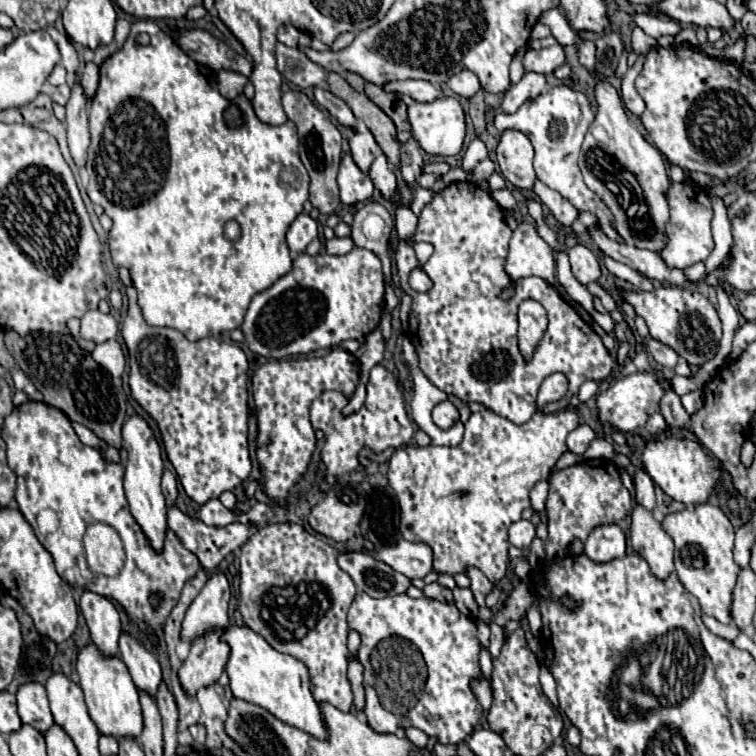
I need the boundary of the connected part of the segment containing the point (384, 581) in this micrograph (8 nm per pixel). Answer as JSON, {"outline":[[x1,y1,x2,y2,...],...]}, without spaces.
{"outline":[[366,552,340,554,338,564,344,572,352,576,358,590,374,598,398,596,412,586,410,578,402,576,400,572,394,572,390,566,374,560,372,556,366,556]]}

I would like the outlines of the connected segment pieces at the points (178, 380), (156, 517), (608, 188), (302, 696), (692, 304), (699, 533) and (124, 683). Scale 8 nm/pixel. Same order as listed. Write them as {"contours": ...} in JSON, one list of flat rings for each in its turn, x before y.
{"contours":[[[128,286,126,290,128,294,128,312,126,312,126,318,122,322,122,338,126,342,126,348,128,348,128,356,130,356,130,390,132,390,132,398,144,408,144,412,156,422,160,434,162,434,162,442,164,450,166,450,166,456,168,460,172,462,176,474,178,474,178,480,180,484,184,486,186,494,196,502,196,504,206,504,208,500,212,498,218,498,222,492,226,490,236,490,244,484,244,480,249,477,250,468,250,455,248,449,248,442,246,442,246,436,248,436,248,360,246,360,246,354,236,346,236,344,226,344,218,338,206,338,206,340,198,340,198,342,190,342,182,332,178,330,172,330,172,328,156,328,156,326,150,326,146,324,146,320,142,318,142,312,140,312,140,306,136,302,136,290,134,286]],[[132,416,130,420,124,422,122,426,122,438,124,438,124,448,128,450,128,462,126,462,126,474,124,474,124,490,126,490,126,500,130,504,130,512,134,520,138,522,140,530,144,532,150,548,154,552,164,550,164,538,166,538,166,502,160,490,162,482,162,456,160,456,160,446,148,428,146,420,140,416]],[[600,82,596,86,596,102,596,120,584,138,578,160,584,182,614,212,614,224,624,240,634,240,636,248,662,252,668,244,666,222,670,220,670,180,666,162,662,160,658,148,648,144,644,136,630,124,618,92,608,82]],[[230,626,224,630,222,638,230,644,230,660,226,664,226,672,230,676,230,688,234,698,268,710,284,724,294,726,314,736,316,740,328,740,324,714,312,696,308,668,300,660,274,652,274,648,270,648,266,640,262,640,262,636,246,626]],[[660,286,652,292,620,292,620,296,634,306,638,316,646,320,650,336,668,344,690,366,702,366,708,360,712,360,714,354,718,352,722,324,716,308,700,292]],[[700,504,692,510,668,514,662,528,674,540,674,566,684,588,696,596,704,614,714,616,722,624,732,622,732,590,740,574,740,566,732,558,734,526,722,508,712,504]],[[88,644,78,654,76,672,80,678,80,688,84,690,86,706,90,712,90,718,94,720,100,736,114,736,120,738,134,738,138,740,144,728,142,722,142,710,138,702,138,690,134,688,134,682,130,680,130,674,126,672,126,666,118,658,102,658,98,648,94,644]]]}

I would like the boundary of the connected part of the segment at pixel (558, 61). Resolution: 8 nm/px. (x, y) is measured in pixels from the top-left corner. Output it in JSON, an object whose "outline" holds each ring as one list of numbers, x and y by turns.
{"outline":[[554,44,550,48,542,48,542,50,528,50,524,54,526,72,552,74,554,68,558,68,562,64,566,64,566,54,560,44]]}

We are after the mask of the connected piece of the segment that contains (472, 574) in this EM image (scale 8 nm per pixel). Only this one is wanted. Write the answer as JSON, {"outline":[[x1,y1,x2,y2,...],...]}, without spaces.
{"outline":[[470,568,468,578,470,578,470,582,472,582,470,590,472,590,472,594,474,594,477,604,479,607,485,607,485,598,492,592,494,584,492,584,482,572,478,572,476,568]]}

